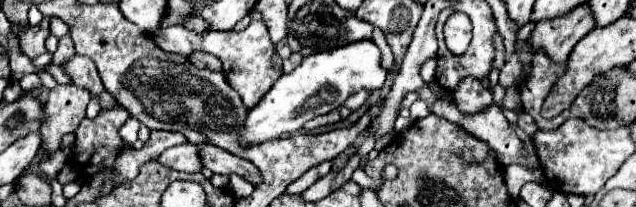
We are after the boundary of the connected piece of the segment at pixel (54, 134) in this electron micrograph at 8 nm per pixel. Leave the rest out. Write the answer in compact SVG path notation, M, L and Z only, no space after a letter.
M58 84L46 100L46 122L40 126L42 148L54 152L60 148L60 138L74 132L86 116L90 92L74 84Z

